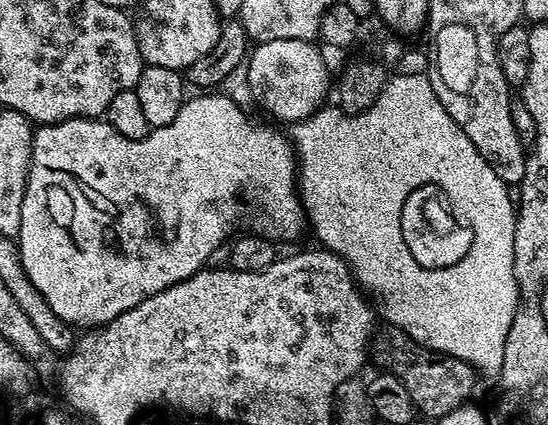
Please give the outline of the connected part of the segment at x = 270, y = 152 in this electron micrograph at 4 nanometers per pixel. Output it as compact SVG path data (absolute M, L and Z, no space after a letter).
M224 94L195 95L199 96L192 100L191 97L184 99L181 110L177 110L177 118L173 118L169 126L152 128L144 140L130 140L117 134L117 130L113 130L113 126L103 118L62 120L60 124L44 124L34 129L31 138L31 165L23 191L21 226L17 237L21 266L24 267L29 282L52 307L53 313L73 329L99 328L125 314L125 310L133 310L133 306L145 302L145 298L200 271L206 265L209 254L236 231L234 228L238 226L239 220L251 224L250 231L254 235L266 236L276 242L295 240L302 234L303 228L305 230L305 213L300 200L300 189L297 187L297 157L290 139L282 131L279 133L267 124L254 124L247 120L247 112Z

